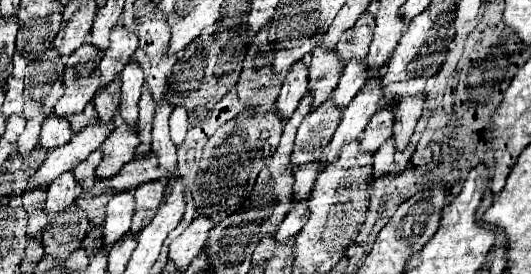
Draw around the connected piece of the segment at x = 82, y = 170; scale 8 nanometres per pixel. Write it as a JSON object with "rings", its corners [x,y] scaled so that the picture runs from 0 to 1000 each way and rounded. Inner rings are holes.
{"rings":[[[185,540],[185,547],[177,547],[158,591],[151,591],[143,613],[139,613],[139,635],[143,635],[143,650],[147,650],[147,672],[154,679],[154,686],[169,686],[173,672],[177,672],[177,620],[181,620],[181,606],[188,599],[188,584],[192,584],[192,547]]]}

